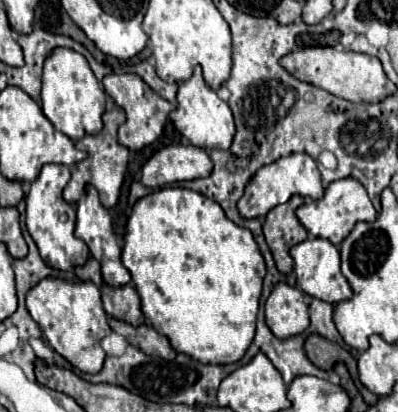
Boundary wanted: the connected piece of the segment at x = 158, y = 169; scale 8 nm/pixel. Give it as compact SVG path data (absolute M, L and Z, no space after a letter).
M167 145L143 165L141 181L147 187L165 187L177 181L207 177L211 169L213 161L205 149L193 145Z

